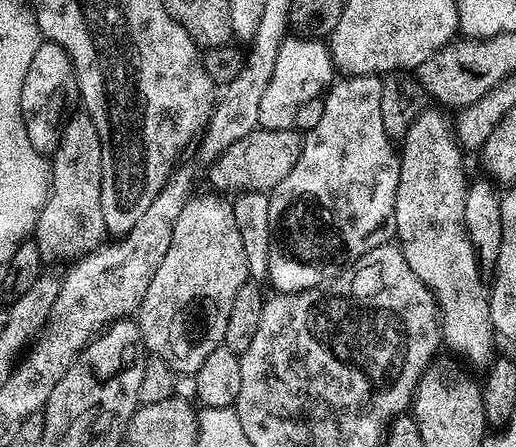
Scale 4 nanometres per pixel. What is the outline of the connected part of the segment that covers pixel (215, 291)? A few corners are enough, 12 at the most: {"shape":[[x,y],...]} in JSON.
{"shape":[[194,195],[135,314],[196,375],[250,280],[232,204]]}

